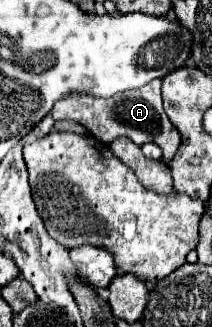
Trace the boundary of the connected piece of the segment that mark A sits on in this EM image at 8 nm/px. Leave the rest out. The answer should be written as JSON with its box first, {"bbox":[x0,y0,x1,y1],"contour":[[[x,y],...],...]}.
{"bbox":[52,80,180,162],"contour":[[[152,80],[148,86],[116,94],[110,98],[96,98],[86,92],[70,92],[64,98],[60,98],[54,108],[52,108],[52,118],[54,120],[64,120],[70,118],[78,124],[82,124],[98,142],[110,144],[112,140],[126,136],[134,144],[158,144],[164,152],[164,162],[172,160],[180,146],[180,132],[176,132],[174,124],[168,120],[164,108],[162,108],[162,96],[160,96],[160,86],[162,80]]]}

